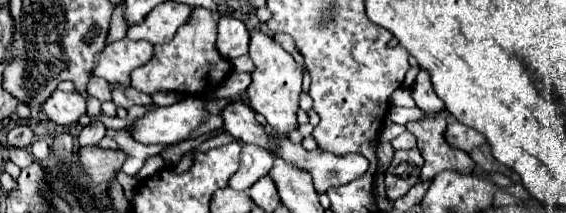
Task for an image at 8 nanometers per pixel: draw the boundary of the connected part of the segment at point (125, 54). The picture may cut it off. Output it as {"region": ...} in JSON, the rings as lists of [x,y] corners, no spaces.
{"region":[[[123,38],[119,42],[109,44],[97,58],[97,66],[93,70],[95,76],[105,78],[111,86],[127,88],[131,86],[131,72],[153,58],[153,44],[151,42],[135,42]]]}

